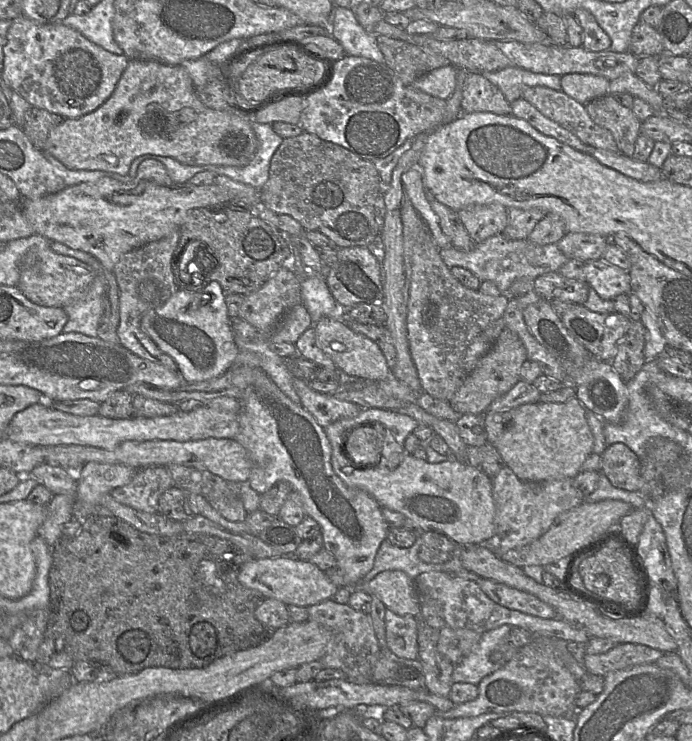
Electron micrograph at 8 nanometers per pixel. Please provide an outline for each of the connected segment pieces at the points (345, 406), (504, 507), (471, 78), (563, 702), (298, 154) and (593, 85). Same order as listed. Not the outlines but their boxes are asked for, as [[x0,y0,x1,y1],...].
[[293,377,362,428],[492,465,586,552],[461,72,511,115],[438,636,581,719],[260,131,383,248],[560,73,610,105]]

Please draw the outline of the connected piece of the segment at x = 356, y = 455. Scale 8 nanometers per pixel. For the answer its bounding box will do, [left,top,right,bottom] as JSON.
[344,425,382,469]

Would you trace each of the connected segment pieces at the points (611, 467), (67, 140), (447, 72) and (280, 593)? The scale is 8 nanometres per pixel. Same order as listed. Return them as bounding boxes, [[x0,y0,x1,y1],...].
[[601,443,642,491],[45,59,258,175],[410,64,458,100],[238,556,339,607]]

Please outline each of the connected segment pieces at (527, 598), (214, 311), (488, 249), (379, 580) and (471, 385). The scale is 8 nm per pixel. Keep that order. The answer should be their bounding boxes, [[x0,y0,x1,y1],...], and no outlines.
[[476,578,559,618],[141,281,240,383],[440,234,569,294],[364,570,420,617],[450,327,526,414]]

